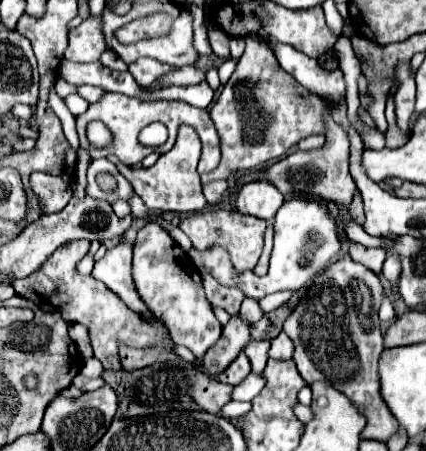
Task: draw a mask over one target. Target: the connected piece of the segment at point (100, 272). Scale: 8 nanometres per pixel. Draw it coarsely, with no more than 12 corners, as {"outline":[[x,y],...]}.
{"outline":[[119,243],[95,263],[93,277],[141,317],[151,311],[131,281],[131,249]]}

